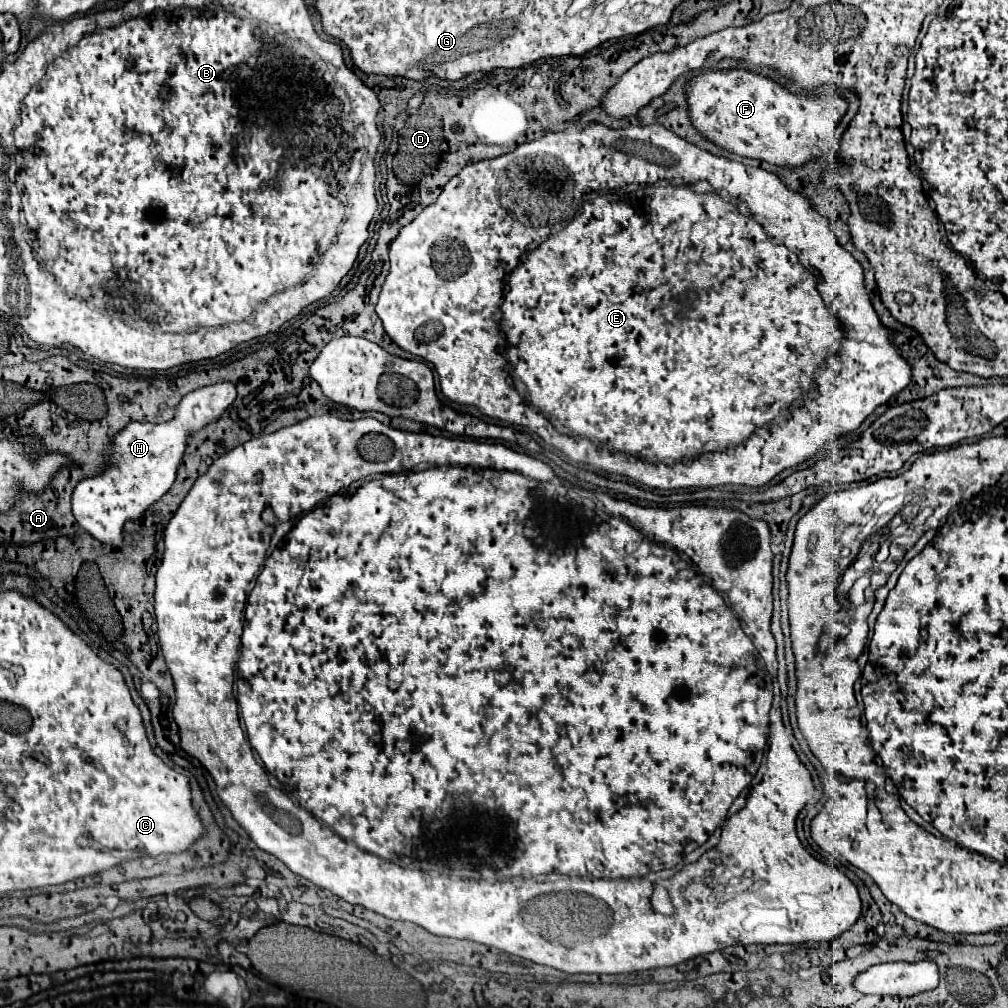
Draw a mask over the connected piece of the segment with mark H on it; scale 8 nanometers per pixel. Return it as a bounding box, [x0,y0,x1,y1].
[72,383,236,549]

